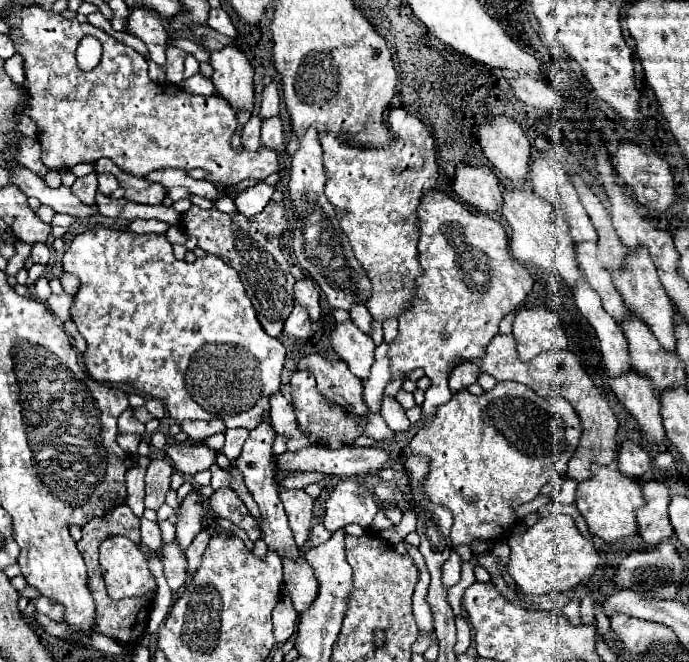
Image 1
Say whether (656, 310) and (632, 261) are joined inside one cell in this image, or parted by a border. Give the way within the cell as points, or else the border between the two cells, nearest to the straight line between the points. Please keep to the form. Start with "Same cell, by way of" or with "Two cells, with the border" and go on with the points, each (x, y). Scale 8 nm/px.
Same cell, by way of (640, 289)

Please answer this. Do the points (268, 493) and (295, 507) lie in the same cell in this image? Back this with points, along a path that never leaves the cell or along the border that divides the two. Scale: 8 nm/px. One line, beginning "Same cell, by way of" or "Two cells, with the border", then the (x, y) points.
Two cells, with the border (280, 484), (278, 486), (279, 497), (287, 514), (291, 533), (298, 548), (301, 549)

